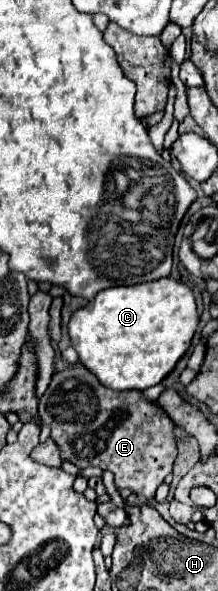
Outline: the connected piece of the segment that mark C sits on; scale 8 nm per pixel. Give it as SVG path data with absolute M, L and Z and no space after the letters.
M161 278L137 286L115 286L101 290L93 302L75 310L69 320L71 346L79 354L79 362L99 378L99 382L113 390L145 390L159 384L187 352L199 322L195 298L189 286L173 278Z

